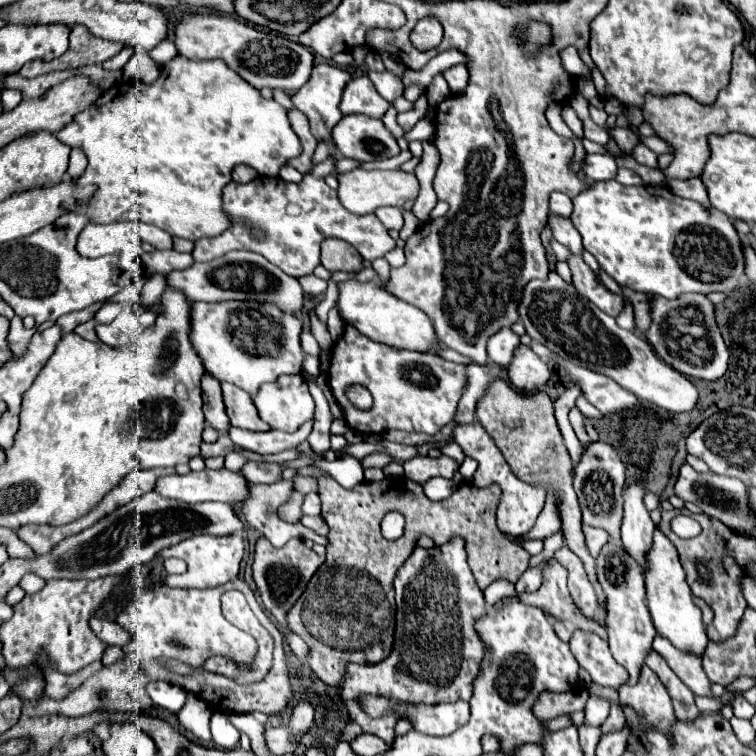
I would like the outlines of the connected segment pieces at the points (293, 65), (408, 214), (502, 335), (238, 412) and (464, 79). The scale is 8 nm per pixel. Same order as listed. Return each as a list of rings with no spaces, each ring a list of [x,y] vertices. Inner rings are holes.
[[[178,12],[174,24],[174,44],[180,56],[190,60],[214,60],[220,58],[240,74],[248,84],[262,90],[264,86],[278,88],[284,92],[296,92],[308,82],[312,74],[314,58],[308,48],[288,40],[284,36],[274,36],[274,32],[250,26],[234,16],[206,14],[206,12]]]
[[[404,210],[404,226],[400,230],[400,238],[408,240],[418,228],[420,228],[420,220],[416,220],[416,214],[412,210]]]
[[[502,328],[500,332],[496,332],[490,340],[488,340],[488,358],[490,362],[506,368],[514,356],[514,350],[518,348],[520,338],[510,330],[510,328]]]
[[[224,382],[222,384],[222,394],[224,394],[224,404],[226,404],[226,414],[230,418],[230,424],[242,430],[250,432],[266,432],[270,430],[268,424],[264,424],[258,418],[258,410],[248,396],[248,392]]]
[[[464,64],[452,66],[452,68],[448,68],[448,70],[444,72],[444,78],[446,78],[450,90],[452,90],[454,94],[460,94],[460,92],[464,92],[464,88],[468,86],[468,68],[466,68]]]

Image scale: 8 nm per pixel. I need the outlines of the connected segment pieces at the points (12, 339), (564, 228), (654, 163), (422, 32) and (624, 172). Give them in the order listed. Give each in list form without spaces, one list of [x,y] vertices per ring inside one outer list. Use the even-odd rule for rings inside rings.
[[[14,318],[14,320],[10,322],[8,342],[10,342],[10,346],[14,348],[14,358],[24,352],[24,348],[26,348],[28,342],[30,342],[30,338],[34,336],[34,332],[36,332],[36,328],[26,330],[26,328],[22,326],[22,320],[20,320],[20,318]]]
[[[550,216],[550,226],[552,226],[552,234],[554,238],[564,244],[572,254],[582,254],[582,238],[578,234],[578,230],[572,226],[570,220],[566,218],[558,218],[558,216]]]
[[[638,144],[638,146],[634,148],[632,156],[634,156],[634,160],[636,160],[638,164],[642,164],[642,166],[658,168],[658,154],[654,154],[654,152],[652,152],[648,146],[644,146],[644,144]]]
[[[426,16],[414,26],[414,30],[410,32],[410,40],[412,40],[414,48],[426,52],[426,50],[432,50],[432,48],[436,48],[440,44],[442,34],[444,34],[442,24],[436,18]]]
[[[626,168],[618,169],[615,180],[625,186],[643,185],[642,179],[636,173]]]

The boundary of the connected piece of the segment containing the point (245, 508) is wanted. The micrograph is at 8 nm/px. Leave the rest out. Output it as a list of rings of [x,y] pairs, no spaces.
[[[280,480],[270,486],[254,484],[248,490],[252,492],[252,496],[248,496],[248,500],[242,500],[240,516],[244,518],[244,522],[248,522],[248,526],[258,530],[262,536],[266,536],[274,546],[284,546],[292,538],[309,539],[327,546],[327,537],[317,535],[301,523],[285,525],[276,514],[278,506],[288,500],[292,488],[294,488],[292,480]]]

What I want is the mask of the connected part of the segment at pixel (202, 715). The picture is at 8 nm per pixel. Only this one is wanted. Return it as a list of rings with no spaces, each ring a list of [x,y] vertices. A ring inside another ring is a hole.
[[[188,694],[186,706],[176,714],[182,728],[186,728],[192,736],[196,736],[202,742],[212,742],[210,734],[210,710],[204,704],[204,700],[198,700],[198,696]]]

